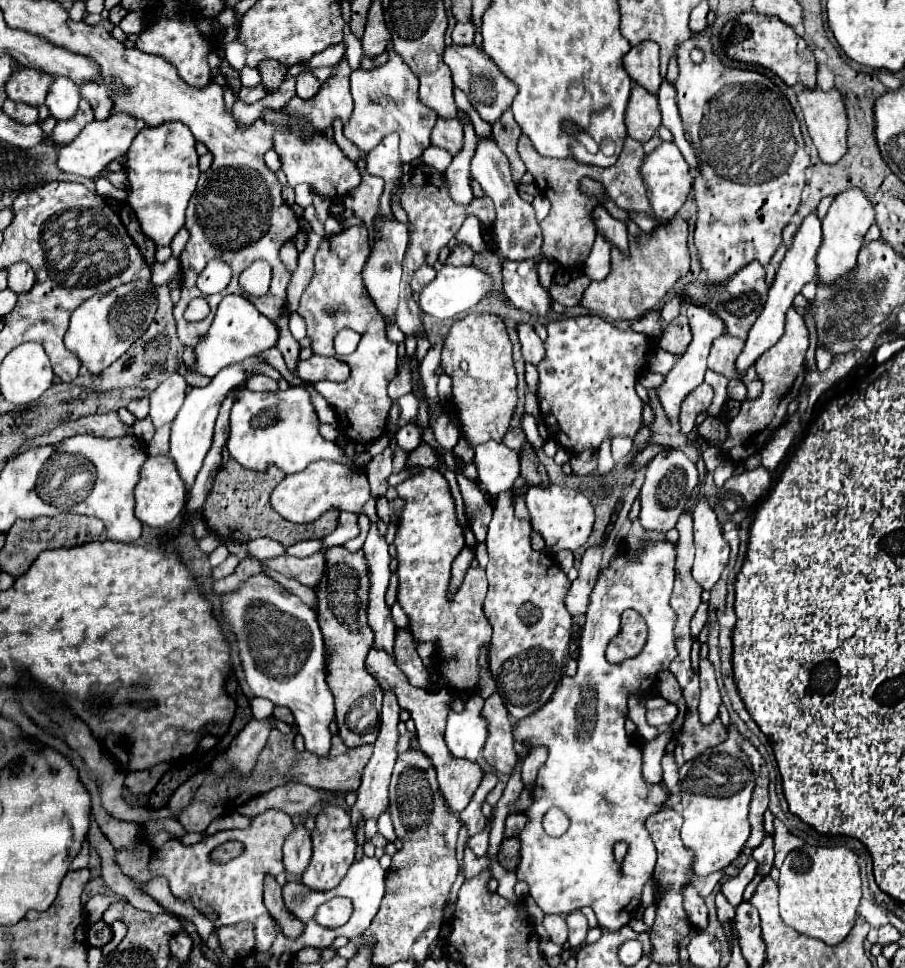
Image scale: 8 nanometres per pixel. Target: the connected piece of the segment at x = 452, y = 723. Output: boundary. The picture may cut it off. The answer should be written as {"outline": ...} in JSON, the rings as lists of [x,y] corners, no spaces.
{"outline":[[[474,694],[466,702],[466,708],[460,714],[450,710],[446,732],[444,732],[444,740],[450,756],[474,762],[482,752],[488,734],[488,724],[480,716],[482,706],[484,700],[478,694]]]}

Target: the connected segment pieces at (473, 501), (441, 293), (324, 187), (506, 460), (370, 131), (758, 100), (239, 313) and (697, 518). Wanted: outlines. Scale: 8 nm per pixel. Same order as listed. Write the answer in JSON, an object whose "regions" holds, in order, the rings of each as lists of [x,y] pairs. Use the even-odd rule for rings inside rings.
{"regions":[[[[456,460],[456,480],[458,480],[458,488],[460,494],[464,498],[464,506],[466,506],[466,516],[470,526],[474,528],[474,536],[478,542],[486,540],[486,530],[488,530],[488,522],[492,518],[492,504],[484,498],[484,494],[480,492],[480,488],[476,486],[476,482],[468,480],[462,474],[464,462]]],[[[444,264],[442,270],[436,272],[434,282],[430,282],[430,284],[426,284],[426,288],[422,288],[418,306],[422,308],[424,314],[430,314],[430,316],[434,316],[438,320],[446,320],[446,318],[454,318],[454,316],[466,314],[472,306],[476,306],[484,298],[484,294],[488,290],[492,290],[492,282],[478,268]]],[[[284,130],[274,134],[274,150],[280,156],[282,172],[288,178],[290,186],[296,184],[310,184],[320,196],[330,198],[332,202],[342,200],[352,188],[360,184],[360,172],[352,160],[344,156],[336,142],[328,140],[326,136],[302,136],[294,130]]],[[[502,442],[478,444],[478,448],[474,448],[474,466],[480,484],[492,496],[512,490],[514,480],[520,476],[518,452],[506,448]]],[[[390,54],[390,60],[370,72],[356,70],[350,76],[354,110],[350,120],[344,124],[344,136],[354,142],[360,150],[370,152],[380,140],[392,132],[400,134],[400,156],[402,162],[412,162],[430,146],[430,130],[434,128],[438,114],[426,108],[418,100],[418,78],[410,72],[410,66],[398,56]]],[[[706,28],[700,38],[686,40],[680,46],[678,80],[674,88],[686,140],[694,148],[698,160],[698,174],[694,176],[694,198],[698,206],[694,244],[702,262],[702,278],[710,284],[720,284],[752,260],[760,264],[770,262],[776,248],[782,244],[784,226],[792,220],[800,204],[800,194],[806,184],[804,170],[810,164],[810,156],[800,134],[800,124],[780,88],[764,74],[726,68],[712,54],[710,28]],[[694,48],[704,52],[700,64],[690,58]]],[[[240,294],[224,296],[218,304],[210,330],[192,348],[194,350],[194,370],[196,370],[196,374],[212,378],[224,366],[230,366],[234,362],[244,360],[246,356],[254,356],[254,354],[260,354],[260,352],[276,346],[276,340],[278,340],[278,328],[274,326],[272,320],[262,316],[248,298],[244,298]]],[[[706,498],[698,502],[692,514],[694,514],[694,544],[696,544],[692,576],[704,590],[712,590],[712,586],[718,582],[722,570],[728,564],[730,546],[722,538],[722,528],[716,520],[714,510],[708,506]]]]}

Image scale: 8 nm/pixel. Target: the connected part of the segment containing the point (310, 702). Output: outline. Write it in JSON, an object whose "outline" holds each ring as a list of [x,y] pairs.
{"outline":[[[266,574],[244,580],[236,592],[228,592],[220,600],[222,618],[236,638],[240,664],[254,696],[266,698],[274,706],[290,708],[306,750],[316,756],[328,756],[328,724],[334,720],[334,696],[324,676],[324,640],[316,612]]]}

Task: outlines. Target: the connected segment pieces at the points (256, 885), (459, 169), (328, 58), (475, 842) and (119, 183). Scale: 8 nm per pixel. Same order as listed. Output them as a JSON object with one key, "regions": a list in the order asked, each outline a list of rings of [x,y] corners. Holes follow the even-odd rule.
{"regions":[[[[270,809],[266,812],[252,816],[250,826],[246,829],[230,829],[216,832],[214,836],[204,836],[200,842],[182,846],[182,842],[166,832],[160,830],[152,836],[142,836],[136,846],[126,850],[116,850],[116,864],[122,872],[136,884],[136,888],[146,894],[144,886],[156,878],[164,876],[170,884],[170,890],[176,898],[192,902],[192,906],[210,918],[214,926],[236,924],[240,920],[248,920],[256,926],[256,948],[266,952],[276,936],[276,926],[270,914],[266,912],[264,898],[262,898],[262,884],[266,874],[278,876],[284,872],[282,864],[282,844],[286,836],[294,830],[290,816],[282,810]],[[238,840],[244,844],[244,852],[238,858],[232,858],[226,864],[212,862],[210,854],[224,842]],[[142,862],[142,864],[140,864]]],[[[460,112],[460,118],[463,119],[464,130],[464,146],[462,152],[458,152],[458,156],[454,156],[452,164],[448,166],[448,170],[444,172],[448,186],[450,186],[450,194],[456,202],[466,204],[472,202],[472,190],[470,190],[470,158],[474,154],[476,148],[476,136],[474,136],[474,127],[465,112]]],[[[344,44],[332,46],[332,48],[328,48],[328,50],[324,50],[324,52],[316,54],[316,56],[312,56],[310,62],[304,62],[302,66],[292,66],[292,68],[288,68],[288,76],[286,76],[286,78],[298,76],[300,72],[306,72],[306,70],[312,70],[312,68],[318,68],[318,66],[338,64],[338,62],[342,60],[342,56],[344,56]]],[[[494,810],[486,820],[486,828],[482,832],[478,832],[478,836],[472,836],[468,840],[468,846],[474,850],[476,856],[484,856],[488,852],[488,836],[490,836],[490,820],[492,820],[492,816],[494,816]]],[[[103,170],[98,176],[102,176],[102,174],[117,188],[126,189],[129,185],[126,173],[123,170],[118,172],[106,172],[106,170]]]]}

